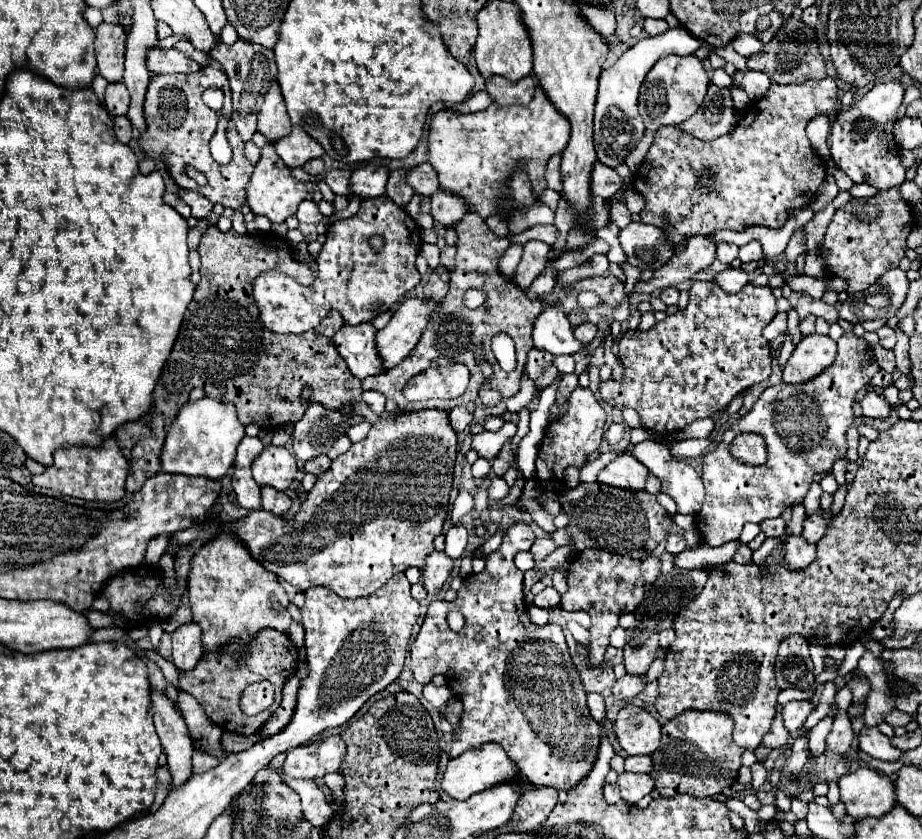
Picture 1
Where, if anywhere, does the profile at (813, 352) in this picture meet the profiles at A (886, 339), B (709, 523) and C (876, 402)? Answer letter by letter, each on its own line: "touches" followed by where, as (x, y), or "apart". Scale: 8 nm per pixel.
A: apart
B: touches (819, 373)
C: apart

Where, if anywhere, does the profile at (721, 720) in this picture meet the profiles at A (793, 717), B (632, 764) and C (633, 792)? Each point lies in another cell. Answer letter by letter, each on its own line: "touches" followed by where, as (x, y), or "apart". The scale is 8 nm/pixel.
A: apart
B: touches (652, 764)
C: touches (653, 780)

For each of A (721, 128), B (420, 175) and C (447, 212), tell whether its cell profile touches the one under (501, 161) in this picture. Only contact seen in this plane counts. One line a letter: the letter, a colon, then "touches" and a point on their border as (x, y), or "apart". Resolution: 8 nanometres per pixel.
A: apart
B: touches (435, 173)
C: touches (457, 196)

